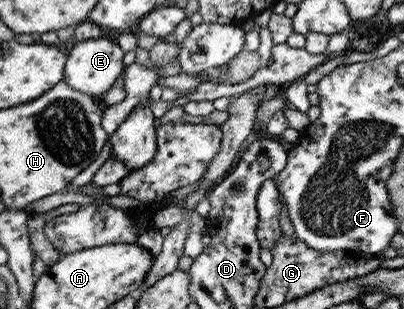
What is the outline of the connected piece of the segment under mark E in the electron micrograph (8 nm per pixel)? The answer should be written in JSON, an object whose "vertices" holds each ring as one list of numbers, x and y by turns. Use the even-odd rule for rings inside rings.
{"vertices":[[103,37,77,42,69,53,65,68,64,68,64,83,69,85,74,91,79,91,93,99,103,98,115,81,121,77,123,71,123,58,126,53,109,39]]}

